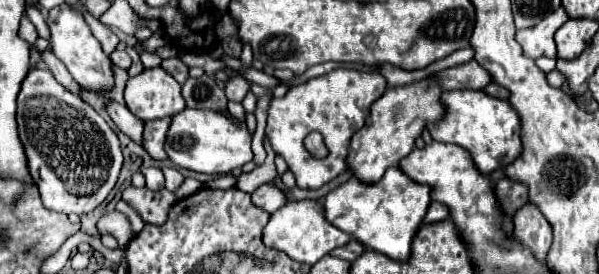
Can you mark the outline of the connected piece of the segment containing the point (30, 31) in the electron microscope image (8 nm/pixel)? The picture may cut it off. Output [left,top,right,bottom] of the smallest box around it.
[19,17,39,45]

